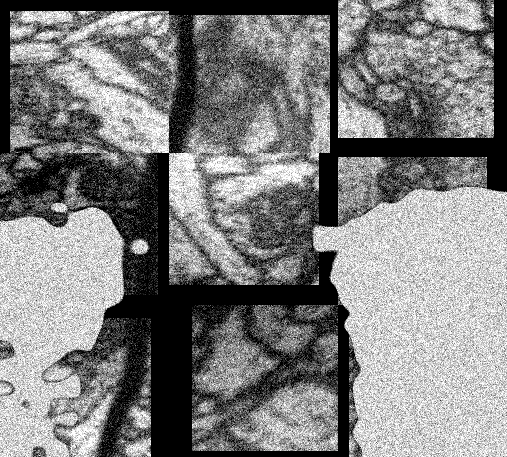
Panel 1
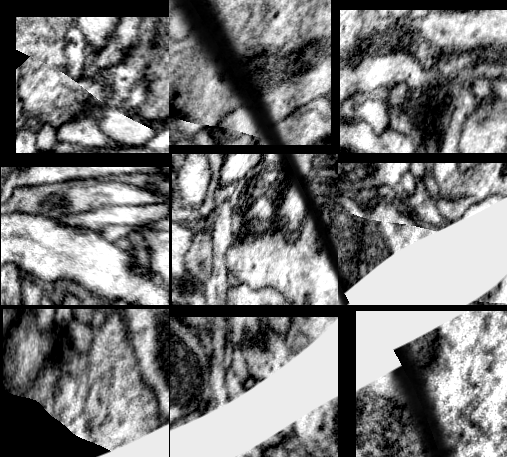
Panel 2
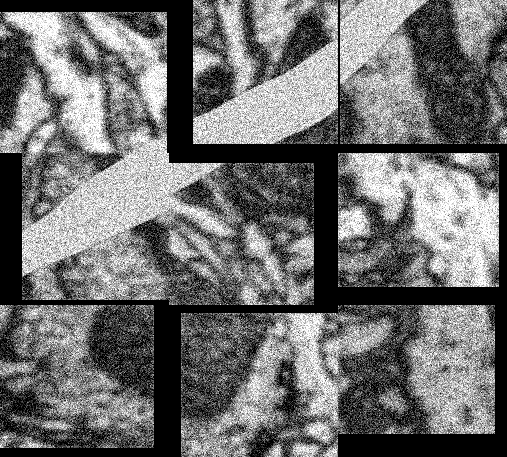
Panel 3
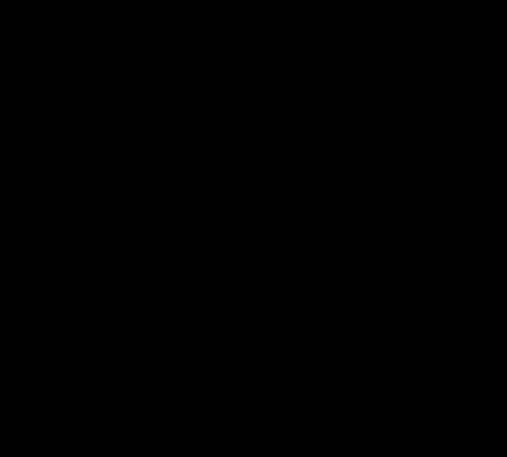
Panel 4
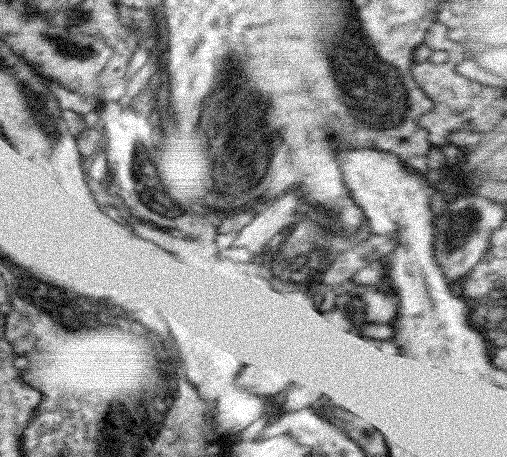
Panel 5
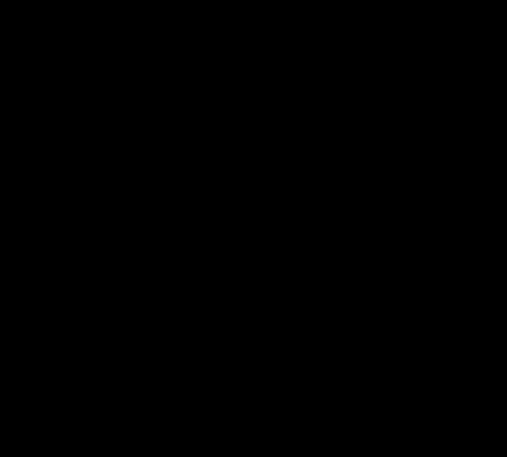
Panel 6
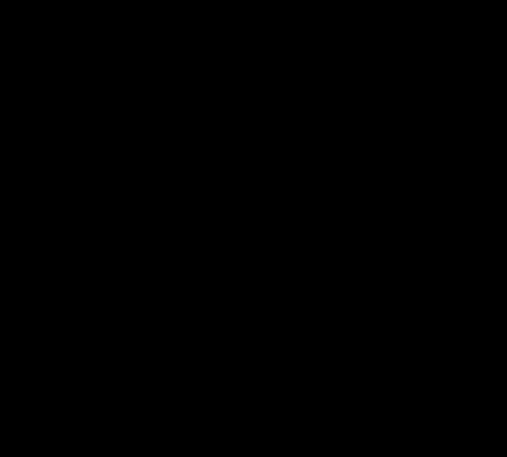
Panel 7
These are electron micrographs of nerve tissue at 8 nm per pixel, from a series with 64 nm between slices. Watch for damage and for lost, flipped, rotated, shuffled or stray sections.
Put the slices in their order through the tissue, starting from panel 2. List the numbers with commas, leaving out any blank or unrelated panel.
2, 5, 3, 1

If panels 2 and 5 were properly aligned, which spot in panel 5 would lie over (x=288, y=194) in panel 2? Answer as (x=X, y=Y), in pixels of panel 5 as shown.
(x=269, y=234)

